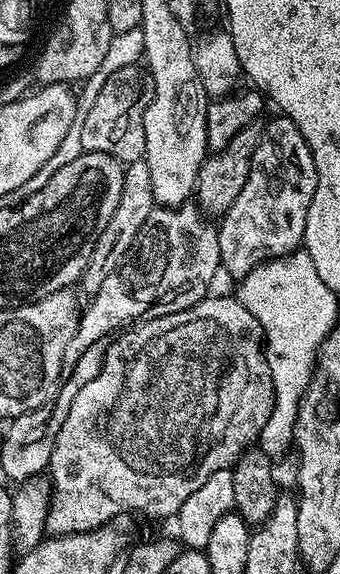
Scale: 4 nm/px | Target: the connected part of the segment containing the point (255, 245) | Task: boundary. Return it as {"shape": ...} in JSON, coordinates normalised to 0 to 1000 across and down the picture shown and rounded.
{"shape":[[[815,204],[779,213],[759,260],[741,268],[724,322],[712,322],[712,336],[641,389],[650,467],[703,490],[765,458],[874,436],[894,422],[900,371],[926,328],[924,274],[865,211]]]}

